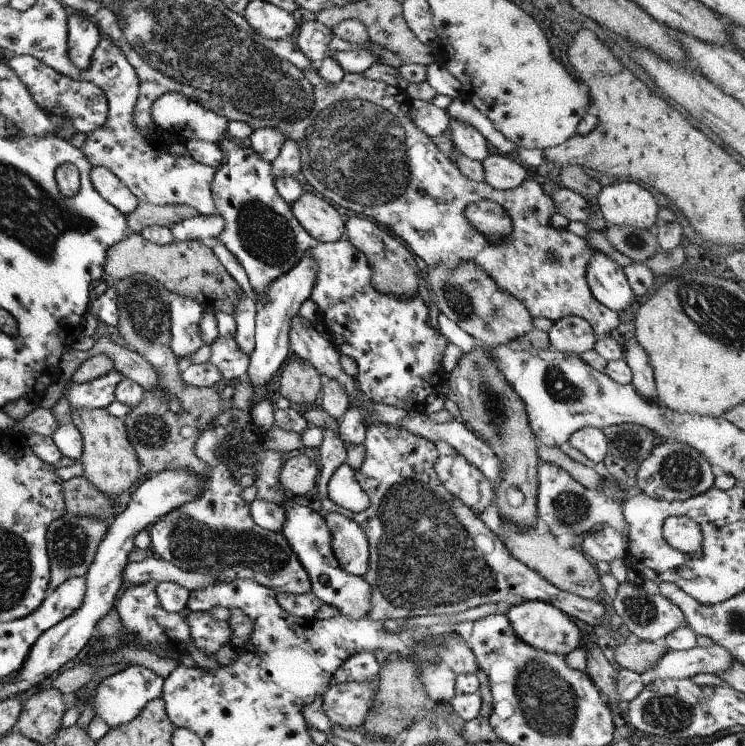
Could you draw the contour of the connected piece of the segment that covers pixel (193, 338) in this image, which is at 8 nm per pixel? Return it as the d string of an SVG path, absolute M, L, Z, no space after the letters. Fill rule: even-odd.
M175 295L169 302L171 332L169 348L176 359L191 356L203 345L199 336L199 318L201 318L202 310L195 300L185 296Z

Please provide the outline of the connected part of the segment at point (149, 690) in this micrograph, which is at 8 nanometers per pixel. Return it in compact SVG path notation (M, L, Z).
M130 665L112 676L97 681L93 694L93 716L103 720L107 728L115 728L131 722L141 713L147 702L161 698L163 678L151 672L145 666Z

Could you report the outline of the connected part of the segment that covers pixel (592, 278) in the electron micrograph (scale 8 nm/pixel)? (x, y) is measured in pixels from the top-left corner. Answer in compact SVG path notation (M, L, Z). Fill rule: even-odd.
M594 250L587 262L585 280L594 301L615 313L625 310L634 299L622 268L599 251Z

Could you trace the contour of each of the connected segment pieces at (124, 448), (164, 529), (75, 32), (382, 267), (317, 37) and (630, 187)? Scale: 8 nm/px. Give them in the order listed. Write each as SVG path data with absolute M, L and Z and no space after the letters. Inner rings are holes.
M105 409L87 410L87 412L72 410L70 416L82 439L82 454L79 458L83 466L81 477L85 478L97 492L116 500L117 504L123 504L128 497L128 489L144 472L128 442L123 420L113 418Z
M213 457L210 463L210 475L206 477L200 495L194 501L184 503L152 523L148 532L148 551L180 570L211 574L220 581L249 578L275 594L289 593L297 596L310 592L307 574L281 533L264 530L252 522L249 505L240 496L241 486L237 484L236 473L231 471L229 465L221 458Z
M71 14L67 18L67 58L75 68L85 69L102 35L91 20Z
M349 216L344 228L347 242L367 258L371 270L371 278L369 278L371 288L375 288L381 294L393 294L397 298L411 298L418 295L417 288L421 276L419 271L423 271L423 267L395 238L391 238L390 234L380 230L375 223L363 216Z
M316 20L309 21L299 26L295 45L311 64L317 65L327 56L327 44L331 36L332 30Z
M615 182L601 187L597 207L607 224L653 229L658 206L653 196L635 182Z

